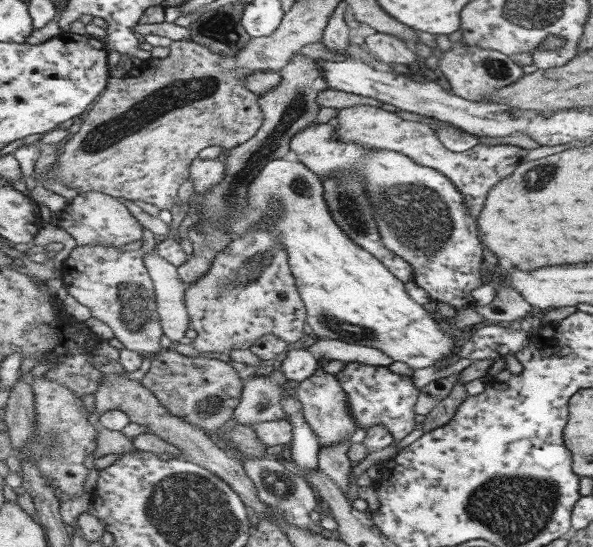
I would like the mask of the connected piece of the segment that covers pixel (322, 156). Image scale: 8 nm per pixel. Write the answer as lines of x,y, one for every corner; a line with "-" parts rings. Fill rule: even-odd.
316,123
300,130
291,142
293,157
302,161
310,170
319,174
321,180
328,175
347,174
354,171
364,177
364,185
368,189
368,197
376,206
376,214
380,217
380,233
385,246
404,258
412,268
413,278
410,282
422,288
428,294
428,300
450,305
455,310
460,307
473,306
472,291
482,284
479,272
482,263
482,244
478,239
477,222
472,219
467,210
463,195
456,189
454,183
440,171
432,167
420,166
408,155
396,150
378,149
352,142
340,142
334,123

